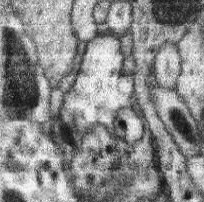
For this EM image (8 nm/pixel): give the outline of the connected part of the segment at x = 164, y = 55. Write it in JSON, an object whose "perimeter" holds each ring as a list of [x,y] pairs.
{"perimeter":[[[166,43],[158,54],[154,64],[154,74],[158,82],[169,89],[176,89],[179,85],[185,58],[178,43]]]}

